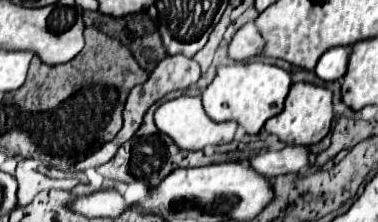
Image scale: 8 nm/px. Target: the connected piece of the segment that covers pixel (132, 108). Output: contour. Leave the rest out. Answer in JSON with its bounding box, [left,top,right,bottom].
[76,55,200,171]

